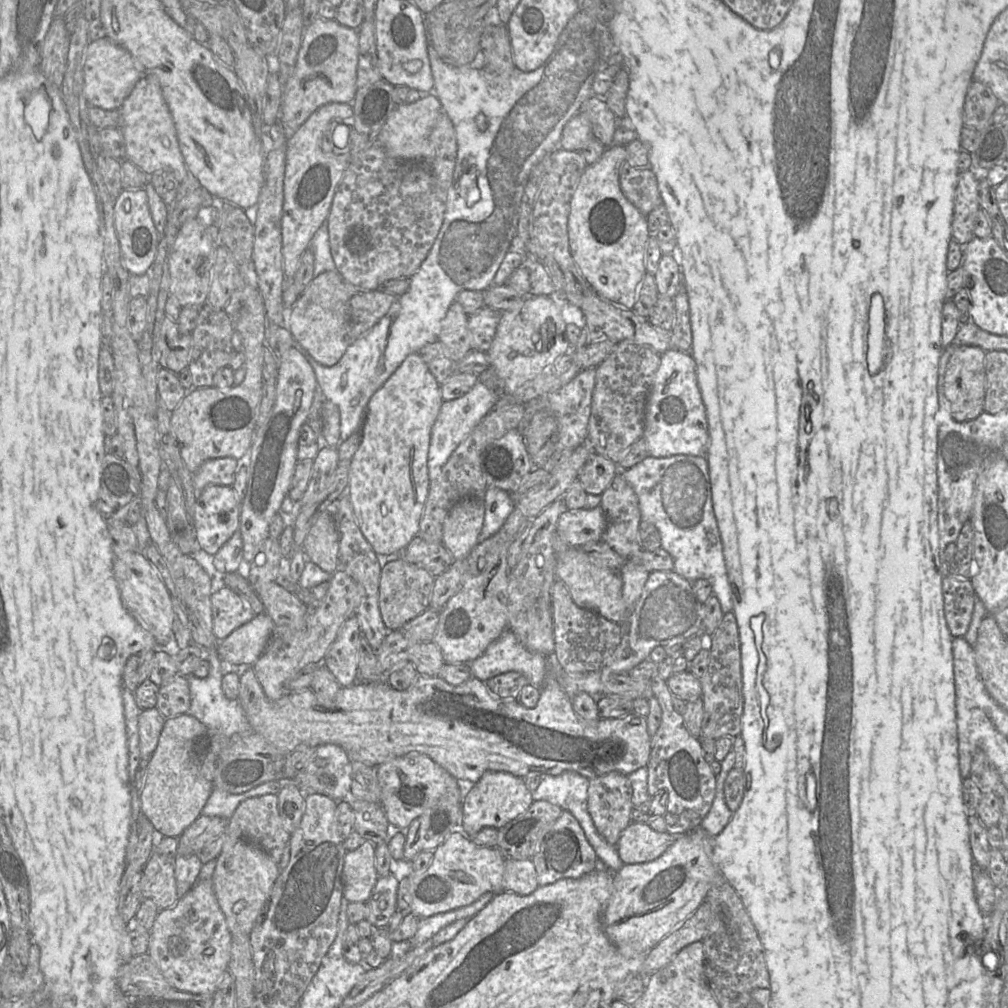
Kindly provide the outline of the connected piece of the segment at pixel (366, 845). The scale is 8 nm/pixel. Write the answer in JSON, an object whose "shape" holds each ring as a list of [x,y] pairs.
{"shape":[[[365,841],[356,850],[347,851],[342,871],[343,897],[349,902],[364,902],[370,898],[378,880],[375,868],[376,845]]]}

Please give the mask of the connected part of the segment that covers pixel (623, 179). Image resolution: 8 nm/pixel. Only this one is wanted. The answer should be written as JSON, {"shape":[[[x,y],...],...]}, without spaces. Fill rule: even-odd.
{"shape":[[[626,161],[620,168],[619,184],[624,196],[645,216],[662,204],[657,178],[650,167],[635,167]]]}

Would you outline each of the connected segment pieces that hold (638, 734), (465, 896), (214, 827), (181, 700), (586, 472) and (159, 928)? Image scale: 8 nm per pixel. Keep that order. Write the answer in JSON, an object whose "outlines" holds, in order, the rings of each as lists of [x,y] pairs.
{"outlines":[[[[547,658],[547,671],[544,682],[540,689],[540,697],[534,708],[524,707],[517,699],[502,699],[492,695],[486,684],[475,677],[471,677],[460,685],[451,685],[439,676],[418,675],[413,684],[404,691],[393,689],[387,683],[388,674],[385,674],[385,680],[377,682],[355,682],[348,687],[340,687],[333,700],[319,700],[311,688],[300,692],[287,692],[282,698],[276,701],[268,699],[259,683],[255,671],[251,667],[243,668],[240,672],[240,688],[237,700],[239,700],[245,716],[251,725],[253,731],[261,735],[271,745],[276,747],[279,752],[286,755],[290,754],[299,745],[308,745],[318,747],[323,744],[336,744],[340,746],[351,760],[357,760],[370,766],[379,766],[393,758],[403,756],[410,752],[418,752],[430,757],[434,762],[444,768],[459,783],[462,783],[463,790],[466,786],[475,784],[487,771],[507,772],[514,776],[524,778],[531,772],[540,772],[546,775],[559,775],[566,771],[574,771],[591,780],[607,774],[612,771],[629,775],[633,771],[647,765],[651,752],[651,737],[647,732],[646,718],[635,713],[618,718],[599,718],[598,720],[585,720],[576,714],[572,708],[571,699],[561,688],[559,682],[553,673],[552,666]]],[[[452,832],[434,851],[433,860],[427,870],[415,873],[412,861],[392,860],[391,873],[398,881],[407,877],[412,886],[412,904],[409,912],[418,918],[470,905],[484,893],[502,891],[505,858],[496,848],[476,845],[463,832]]],[[[200,815],[179,836],[178,853],[198,855],[207,844],[224,832],[227,822],[228,820],[221,817]]],[[[180,673],[159,688],[156,708],[164,718],[188,713],[190,705],[188,680]]],[[[594,452],[581,468],[578,479],[587,494],[601,495],[619,471],[622,470],[616,463]]],[[[209,878],[198,880],[172,907],[158,912],[147,953],[170,987],[192,994],[213,995],[228,969],[231,944],[232,935]]]]}

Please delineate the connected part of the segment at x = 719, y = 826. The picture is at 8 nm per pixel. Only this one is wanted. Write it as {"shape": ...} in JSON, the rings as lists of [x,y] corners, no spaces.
{"shape":[[[731,750],[720,764],[721,771],[716,775],[715,796],[712,805],[700,823],[700,827],[710,836],[717,836],[721,833],[733,815],[725,802],[724,783],[728,773],[734,767],[734,752]]]}

